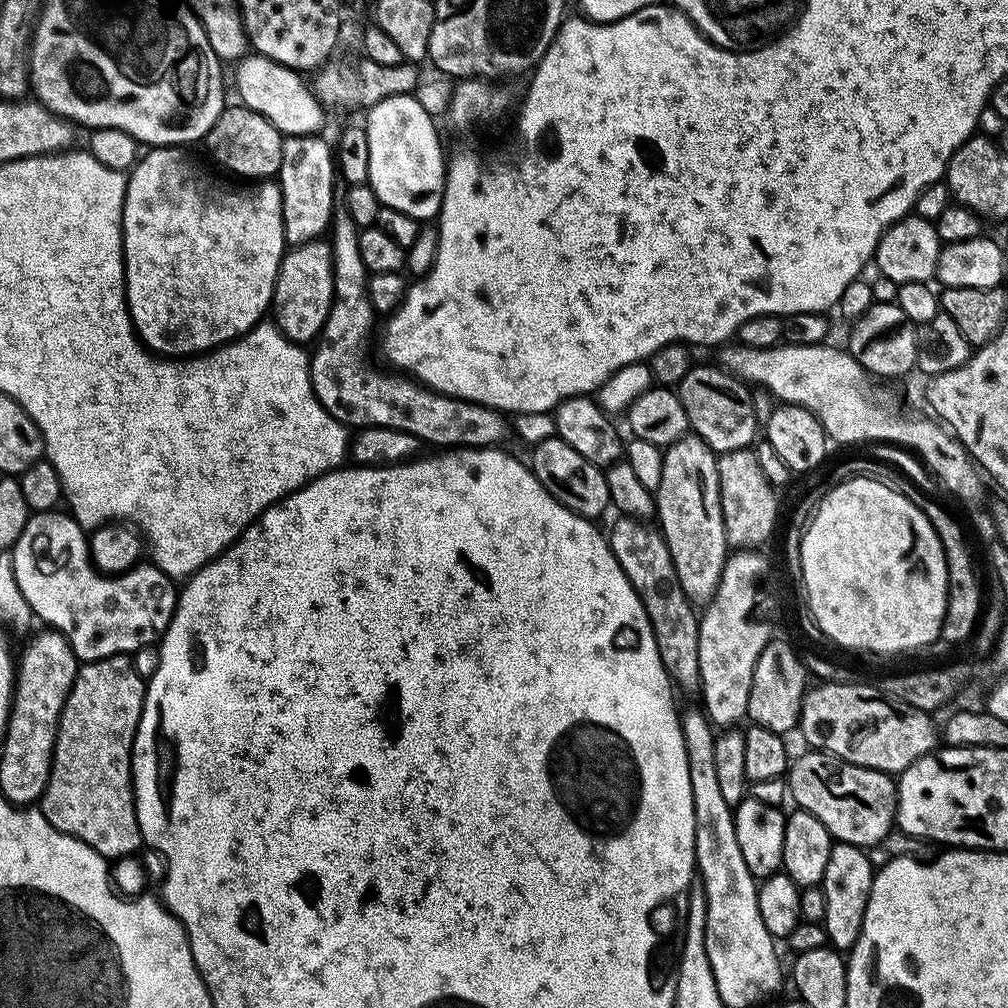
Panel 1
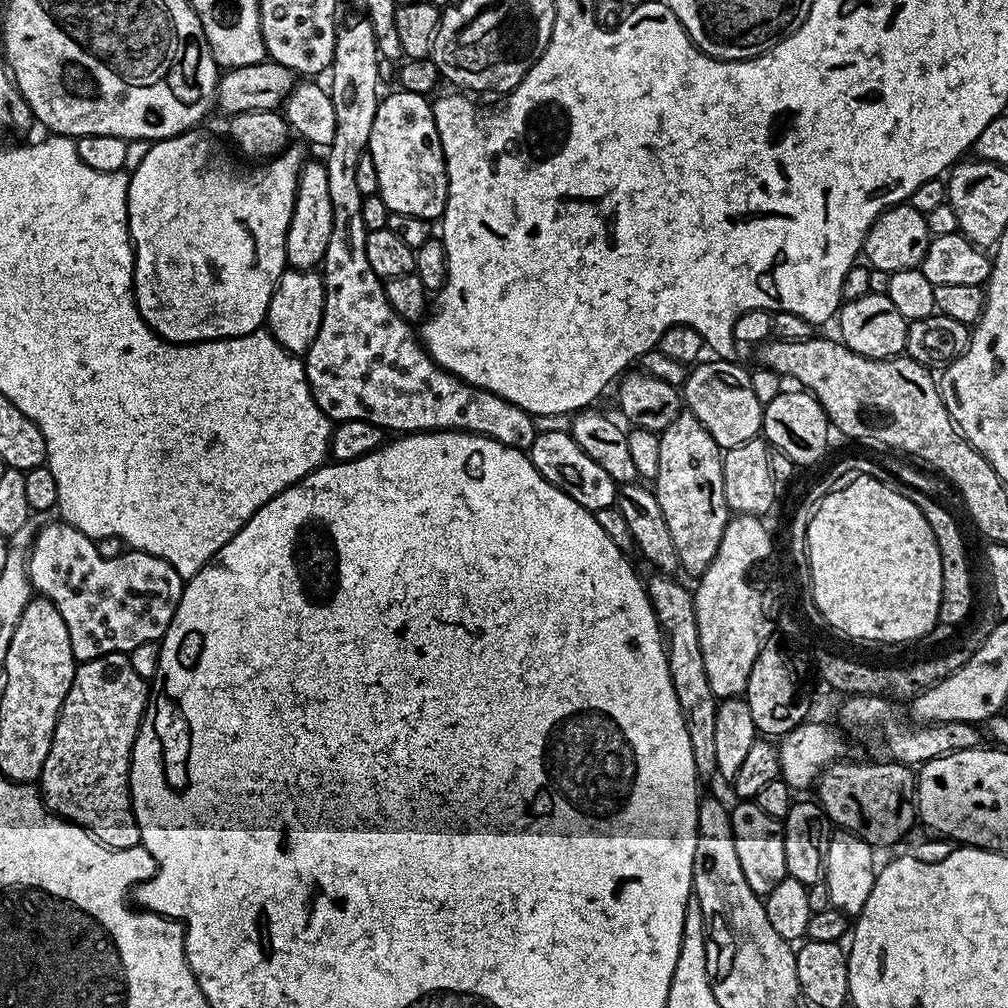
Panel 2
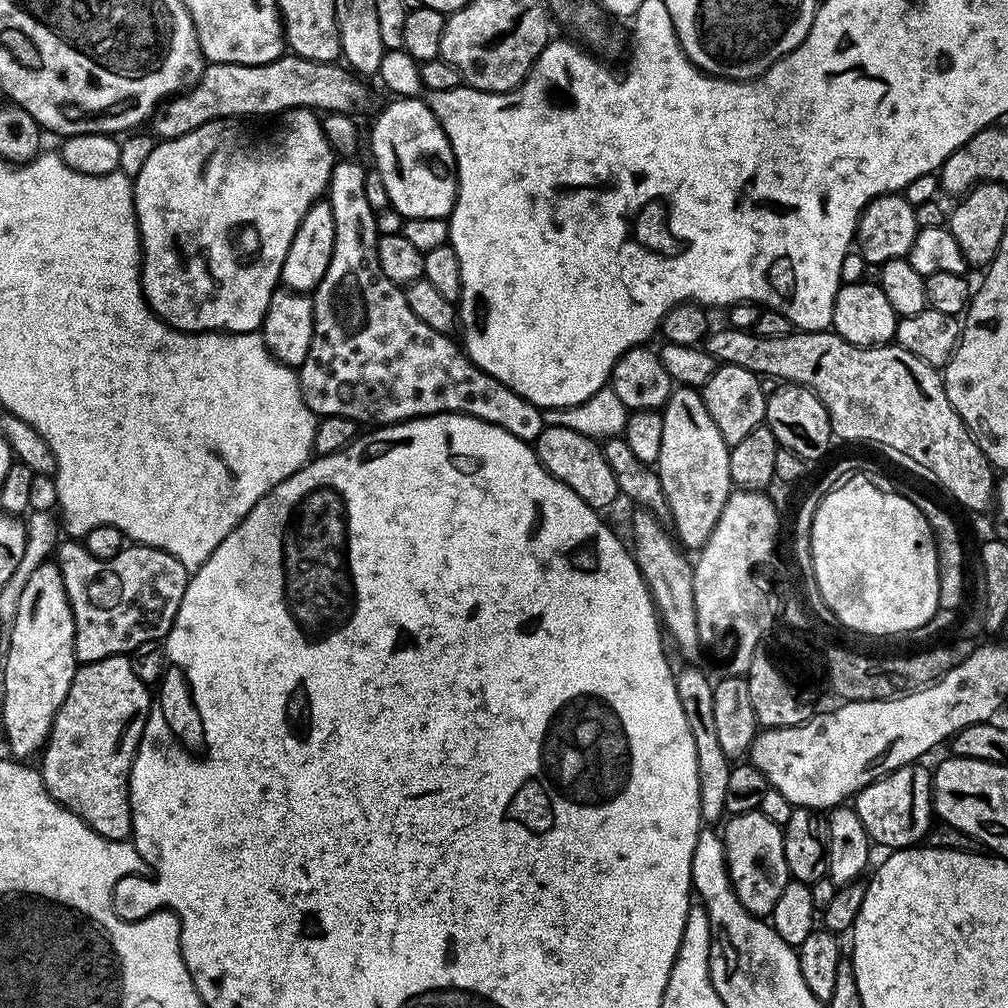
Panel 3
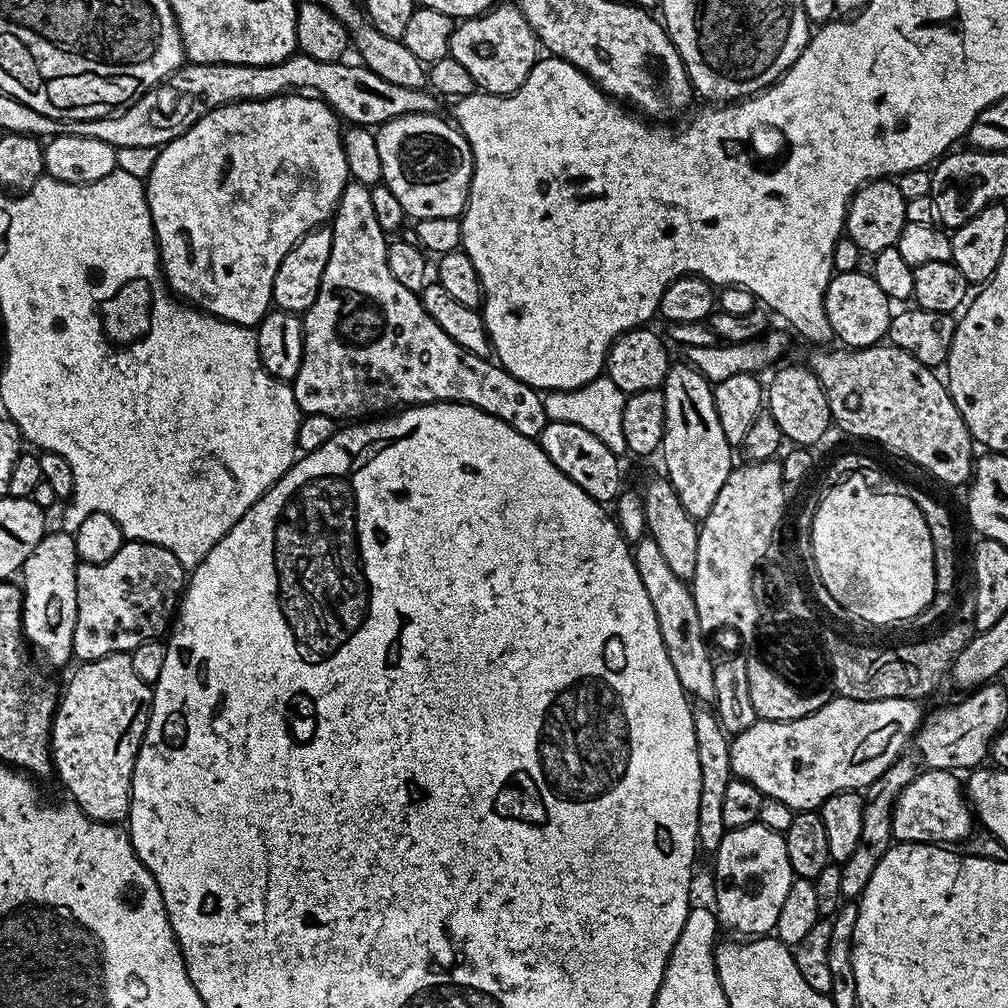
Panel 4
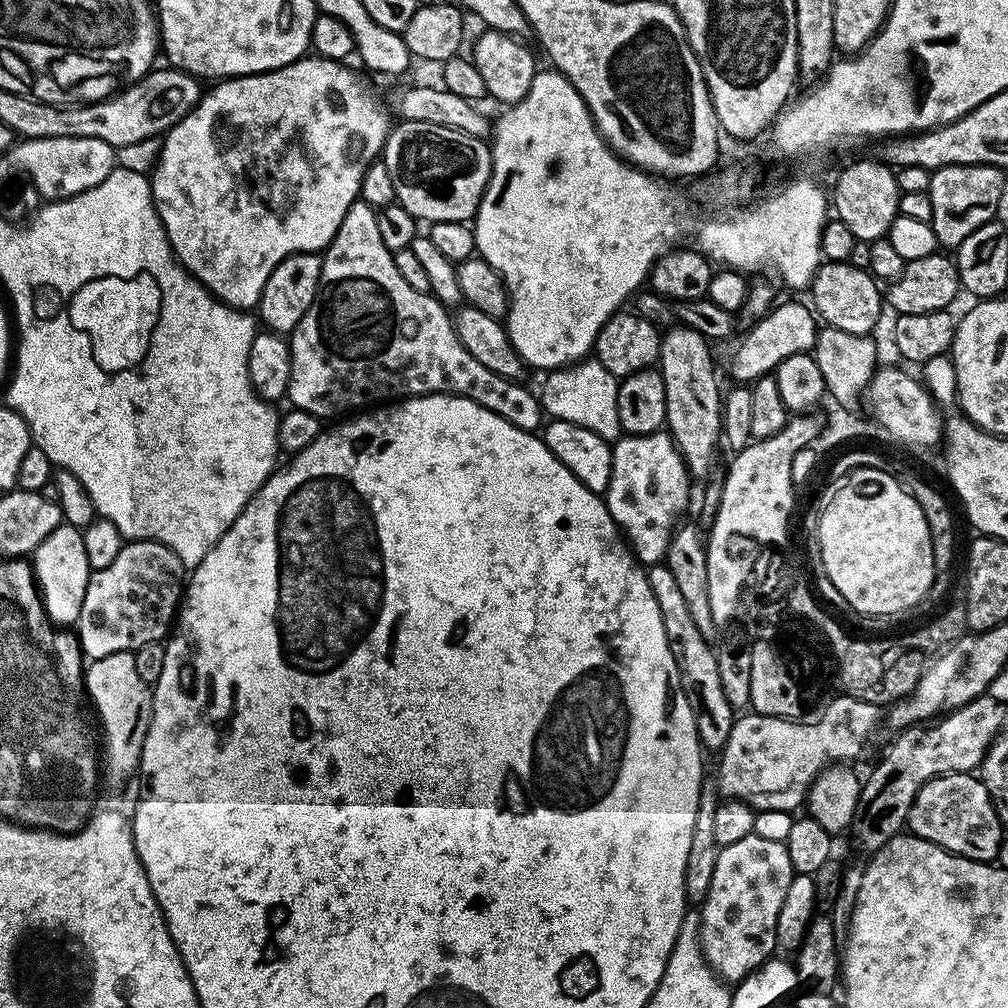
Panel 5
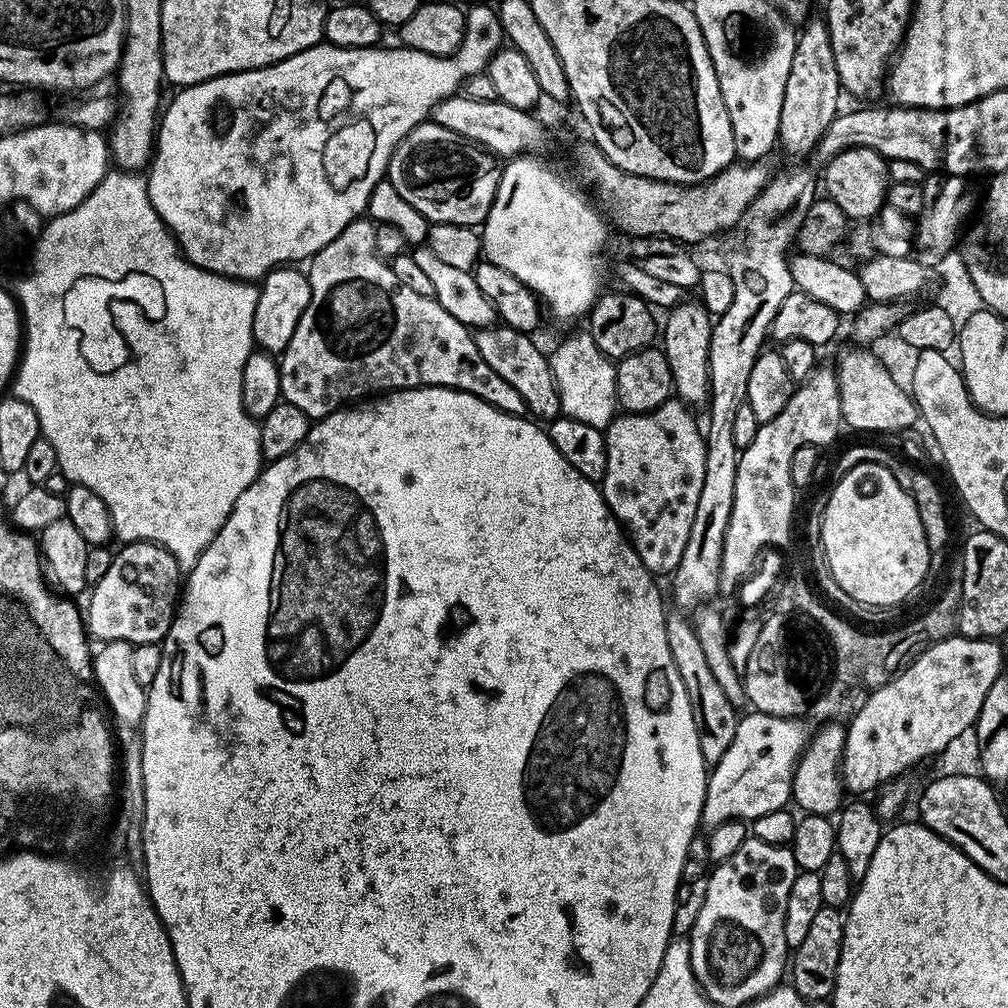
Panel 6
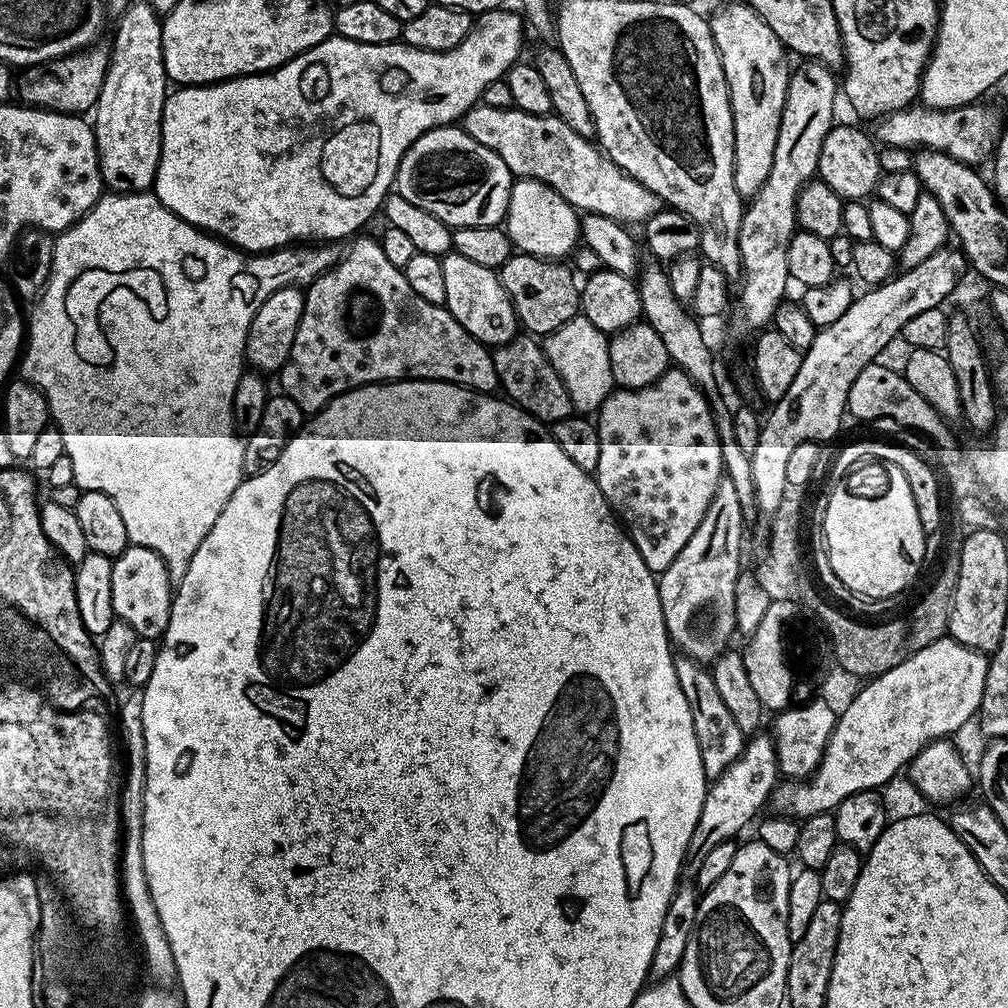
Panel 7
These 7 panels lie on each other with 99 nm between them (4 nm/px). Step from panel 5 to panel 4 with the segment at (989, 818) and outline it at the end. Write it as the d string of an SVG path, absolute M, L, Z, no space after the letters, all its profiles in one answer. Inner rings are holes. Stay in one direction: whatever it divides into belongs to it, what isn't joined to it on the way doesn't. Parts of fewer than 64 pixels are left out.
M930 770L915 778L897 798L892 810L892 839L906 844L943 842L956 846L974 832L974 813L966 795L965 785L955 771Z

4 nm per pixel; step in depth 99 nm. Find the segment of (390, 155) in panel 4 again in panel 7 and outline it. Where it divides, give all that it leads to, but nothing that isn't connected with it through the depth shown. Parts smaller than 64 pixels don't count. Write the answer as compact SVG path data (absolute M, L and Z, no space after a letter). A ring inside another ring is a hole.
M460 126L431 128L423 132L406 150L396 171L395 191L406 202L434 214L455 230L466 226L490 226L505 223L514 177L494 150L474 142Z

